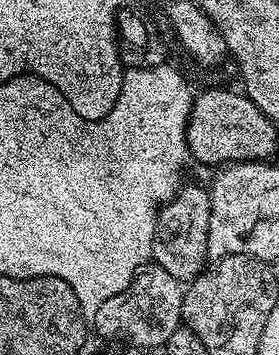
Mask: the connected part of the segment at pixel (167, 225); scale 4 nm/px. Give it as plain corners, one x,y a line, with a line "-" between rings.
182,184
175,196
161,206
157,219
157,232
153,235
152,260
167,275
188,283
202,272
207,261
207,235
209,234
209,195
197,185

